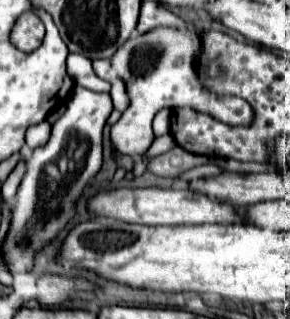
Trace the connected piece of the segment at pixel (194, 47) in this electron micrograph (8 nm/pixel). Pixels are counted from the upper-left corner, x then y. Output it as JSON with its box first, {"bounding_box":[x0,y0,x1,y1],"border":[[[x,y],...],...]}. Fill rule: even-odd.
{"bounding_box":[111,28,253,156],"border":[[[155,28],[149,34],[131,36],[111,58],[113,70],[125,80],[131,98],[131,106],[123,112],[119,122],[111,126],[111,144],[121,154],[139,156],[149,150],[154,140],[151,120],[161,108],[177,108],[189,104],[191,108],[209,112],[221,122],[233,126],[251,124],[253,110],[245,100],[233,96],[215,96],[201,88],[201,82],[197,82],[197,74],[195,74],[199,46],[201,44],[197,42],[197,38],[193,38],[189,30]]]}

